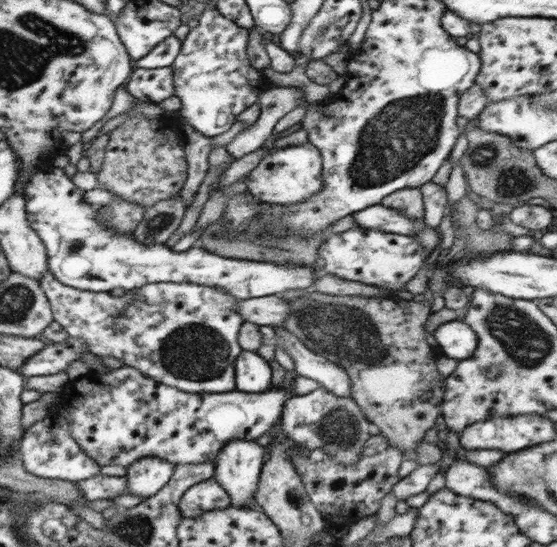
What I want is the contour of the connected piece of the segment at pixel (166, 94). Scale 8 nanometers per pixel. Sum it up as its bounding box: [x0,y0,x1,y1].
[124,67,176,104]

